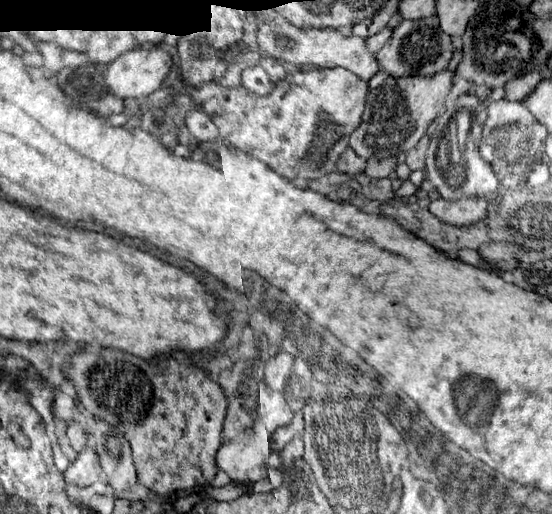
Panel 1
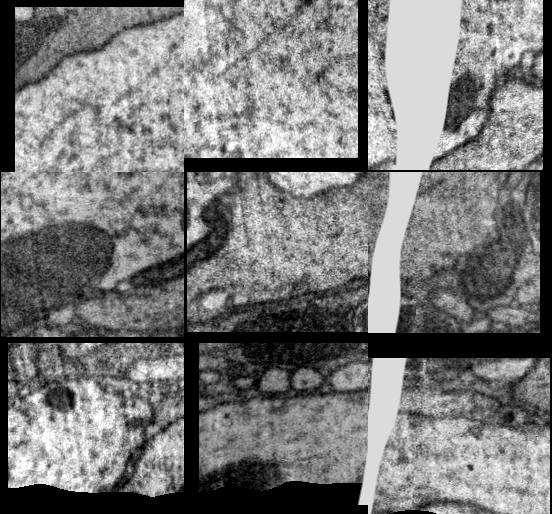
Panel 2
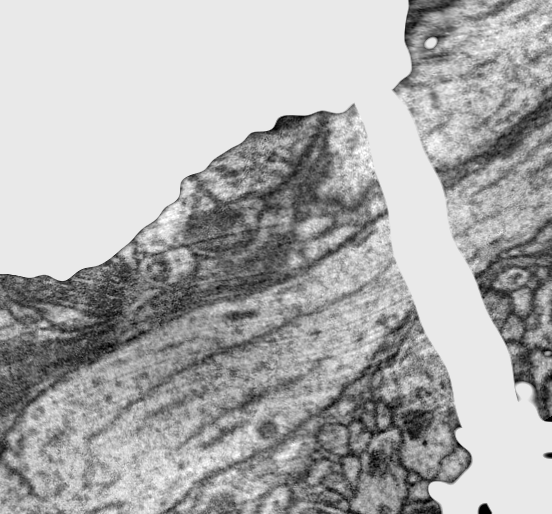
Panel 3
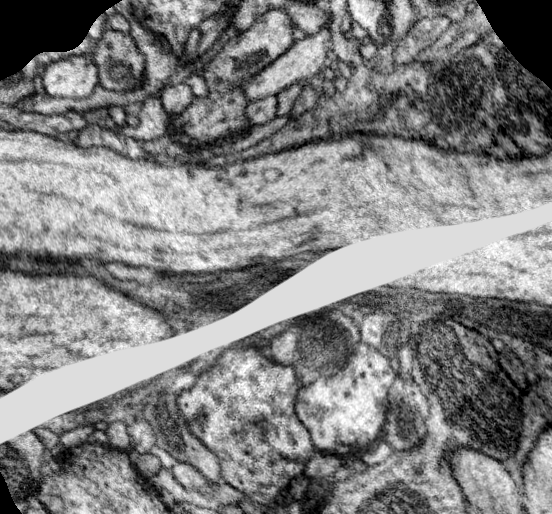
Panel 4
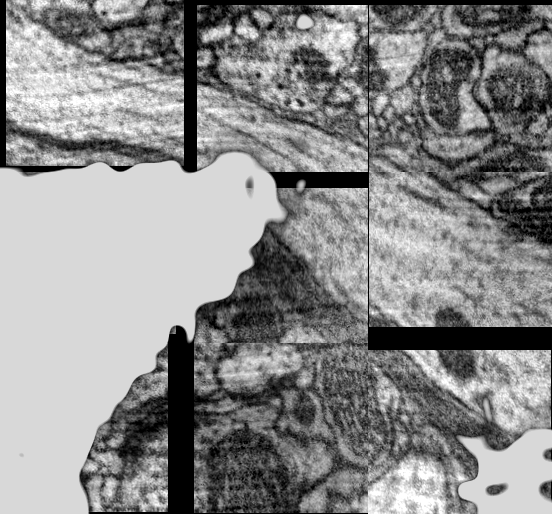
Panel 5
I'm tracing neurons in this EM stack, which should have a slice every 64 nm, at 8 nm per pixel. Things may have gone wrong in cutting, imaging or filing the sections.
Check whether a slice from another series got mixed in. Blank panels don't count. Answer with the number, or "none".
2

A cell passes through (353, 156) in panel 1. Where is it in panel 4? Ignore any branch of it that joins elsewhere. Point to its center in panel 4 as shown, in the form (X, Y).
(265, 111)

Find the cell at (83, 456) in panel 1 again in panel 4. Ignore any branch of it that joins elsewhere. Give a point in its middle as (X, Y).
(187, 474)

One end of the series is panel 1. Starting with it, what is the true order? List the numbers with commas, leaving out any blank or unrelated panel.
1, 5, 3, 4

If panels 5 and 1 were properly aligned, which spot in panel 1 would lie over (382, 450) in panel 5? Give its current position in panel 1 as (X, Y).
(381, 506)

